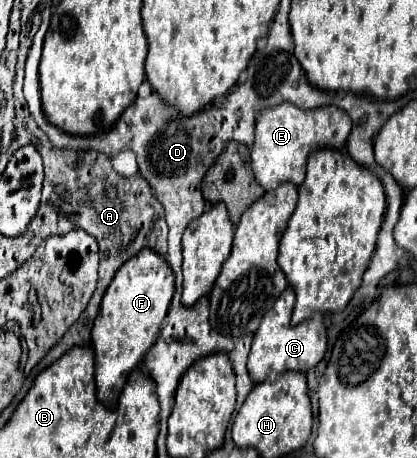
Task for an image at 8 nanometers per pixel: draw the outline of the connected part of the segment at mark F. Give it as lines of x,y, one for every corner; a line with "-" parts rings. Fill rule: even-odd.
143,250
135,254
115,274
103,296
101,310
95,318
95,326
91,332
95,352
95,380
103,404
109,402
113,394
123,390
129,372
143,360
147,348
155,344
161,322
169,310
173,290
175,276
171,272
171,266
161,254
155,254
153,250

